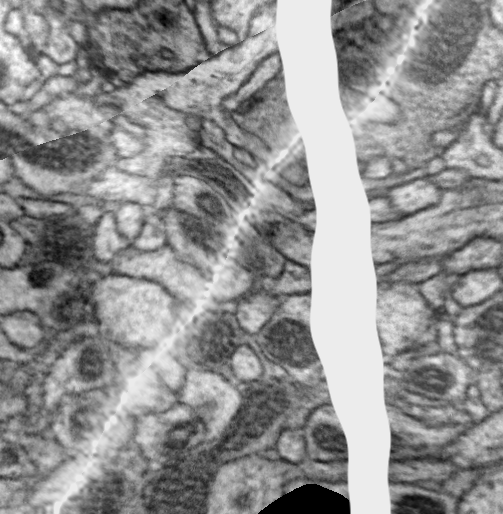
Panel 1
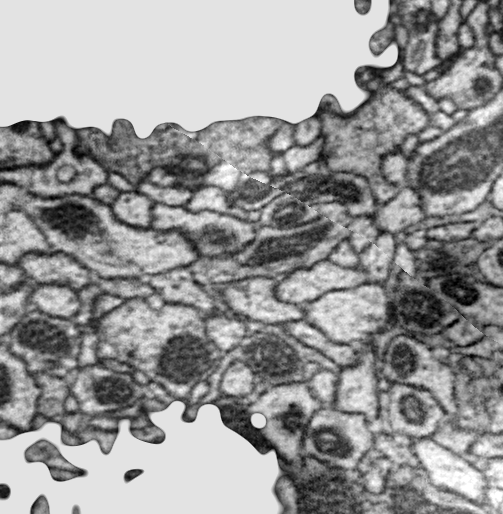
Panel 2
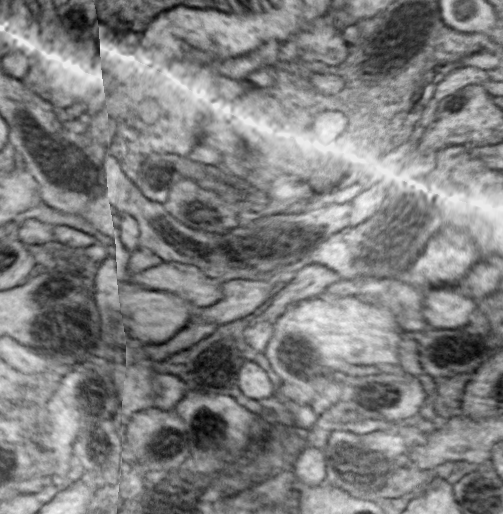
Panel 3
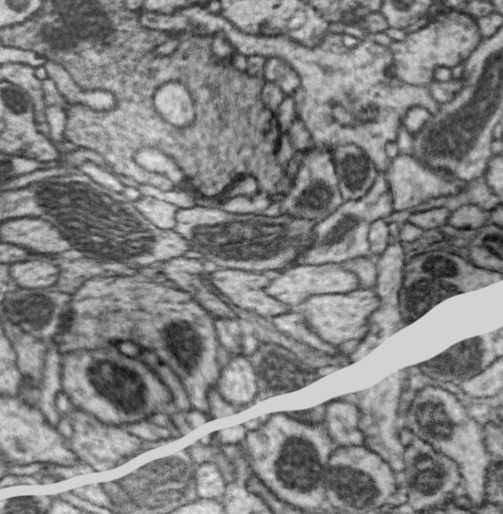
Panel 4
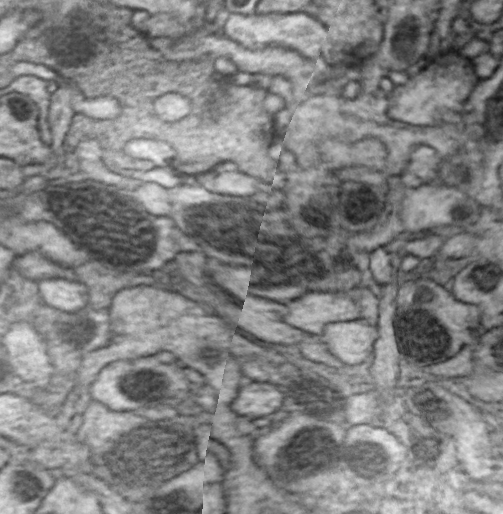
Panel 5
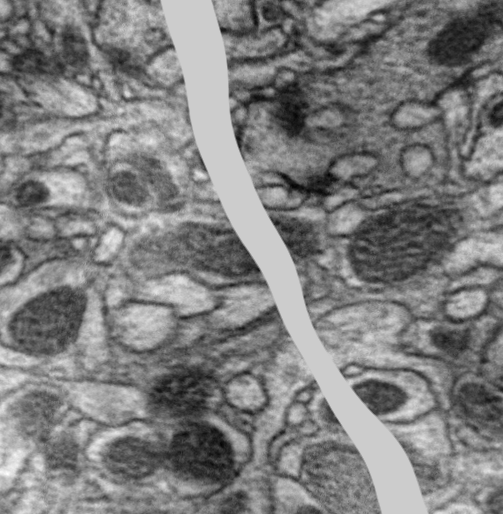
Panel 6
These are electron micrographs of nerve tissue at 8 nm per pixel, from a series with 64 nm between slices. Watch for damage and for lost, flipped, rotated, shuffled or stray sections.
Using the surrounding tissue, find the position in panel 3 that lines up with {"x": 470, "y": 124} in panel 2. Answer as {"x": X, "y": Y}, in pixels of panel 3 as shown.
{"x": 59, "y": 127}

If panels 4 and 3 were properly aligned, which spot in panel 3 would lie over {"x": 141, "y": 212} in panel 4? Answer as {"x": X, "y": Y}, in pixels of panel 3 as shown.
{"x": 372, "y": 208}

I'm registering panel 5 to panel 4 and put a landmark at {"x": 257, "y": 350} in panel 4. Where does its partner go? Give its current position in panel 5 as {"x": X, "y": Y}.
{"x": 286, "y": 375}

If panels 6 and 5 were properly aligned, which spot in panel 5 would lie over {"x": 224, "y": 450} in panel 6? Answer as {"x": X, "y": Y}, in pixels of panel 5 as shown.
{"x": 283, "y": 454}

